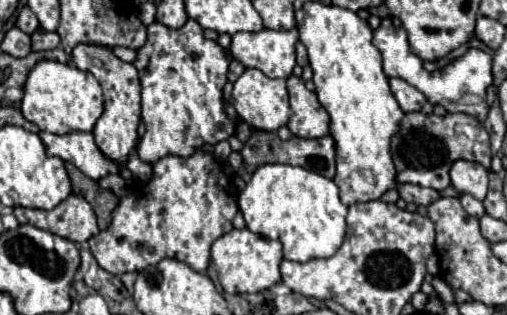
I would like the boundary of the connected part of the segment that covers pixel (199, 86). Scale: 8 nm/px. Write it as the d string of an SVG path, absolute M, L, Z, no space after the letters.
M189 20L183 28L171 30L163 26L161 22L153 22L149 26L147 44L137 50L137 60L133 62L139 70L141 78L141 108L143 108L143 120L145 120L145 134L137 146L137 156L143 162L157 162L161 156L181 156L189 158L197 148L203 144L217 144L221 140L227 140L231 134L235 134L235 126L229 120L229 116L223 110L223 86L227 82L227 68L229 68L229 56L227 52L213 40L207 40L203 36L203 28Z

